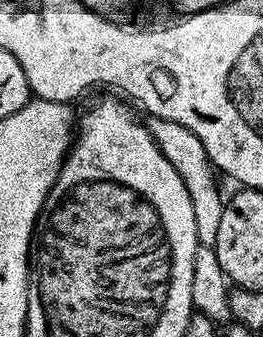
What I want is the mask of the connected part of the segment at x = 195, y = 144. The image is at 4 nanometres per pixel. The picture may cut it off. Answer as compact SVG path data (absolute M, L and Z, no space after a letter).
M151 118L149 129L153 140L161 148L161 152L177 168L181 180L185 180L185 188L189 188L189 200L193 200L193 220L197 220L197 236L200 246L214 246L217 244L217 231L221 225L221 212L225 205L224 195L219 195L219 186L215 183L217 171L211 164L211 157L205 152L201 140L176 122Z

